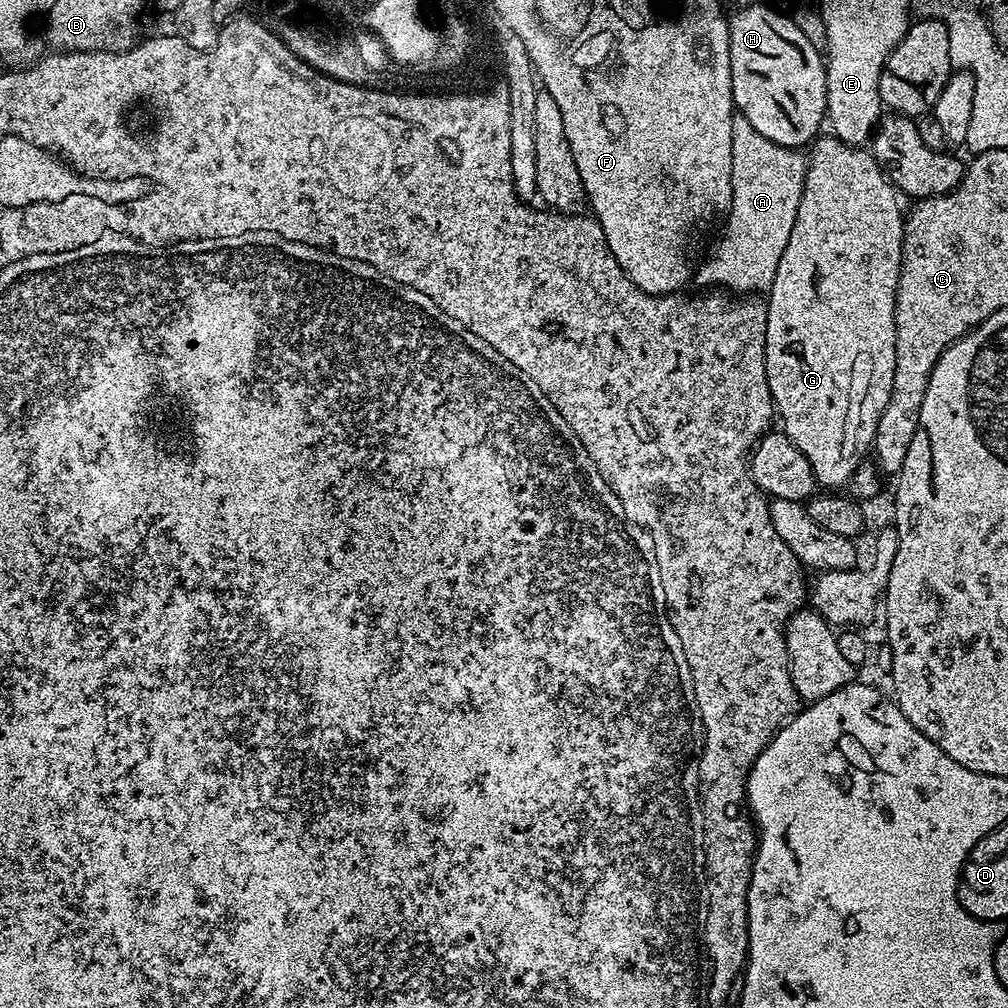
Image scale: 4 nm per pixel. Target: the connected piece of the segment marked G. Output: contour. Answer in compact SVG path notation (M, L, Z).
M821 134L816 137L810 148L810 159L808 161L808 169L806 170L806 182L802 190L802 202L798 202L798 218L794 218L794 230L790 230L790 242L786 242L786 250L782 250L782 258L778 261L778 270L774 274L774 282L766 293L766 303L768 305L768 313L766 314L766 350L764 351L764 361L766 362L766 382L770 386L770 394L775 411L778 413L778 420L782 425L782 431L792 440L794 446L802 454L806 456L806 461L812 467L812 473L816 476L817 485L826 487L828 490L840 490L840 488L851 481L852 476L865 463L867 454L873 447L876 439L876 431L878 430L878 418L882 418L882 410L886 410L886 402L890 402L890 390L894 386L894 358L896 357L896 323L894 322L894 314L896 313L896 291L898 290L898 278L900 277L900 267L902 266L902 246L904 245L904 221L905 213L900 212L900 200L897 189L894 187L891 179L886 175L885 169L879 160L872 155L871 151L865 150L860 146L853 146L842 142L836 136L831 134Z

